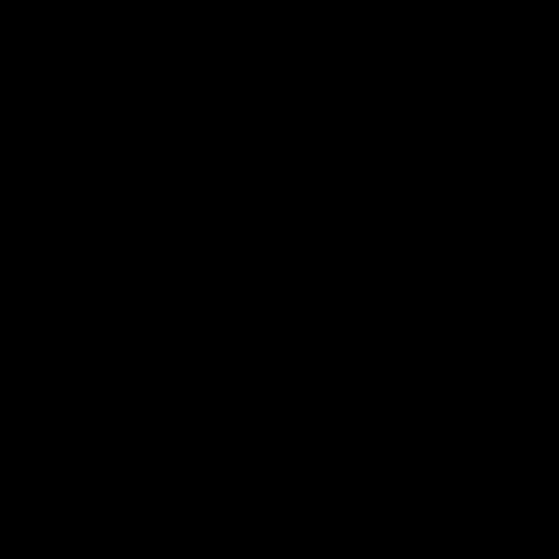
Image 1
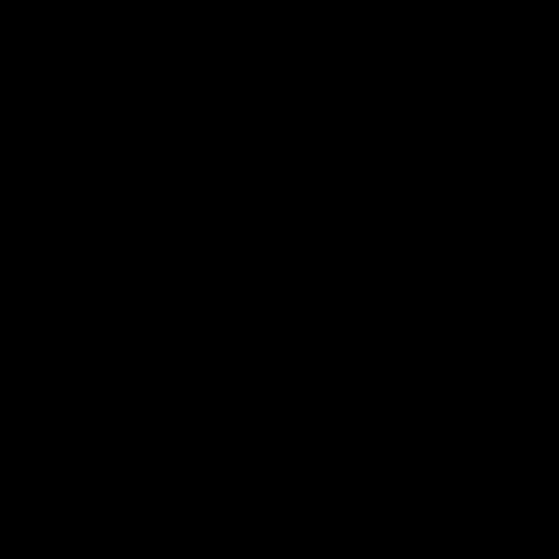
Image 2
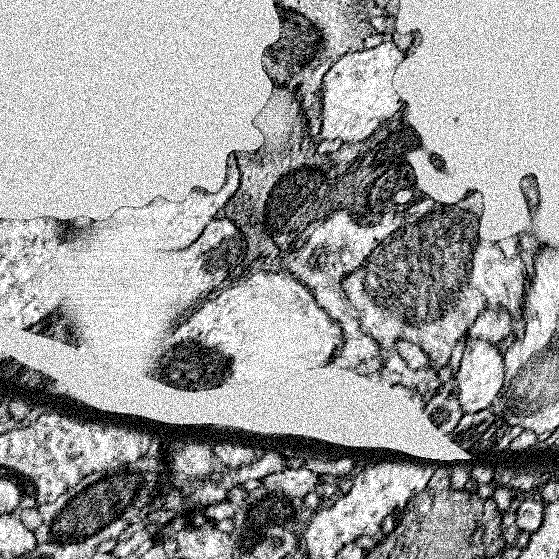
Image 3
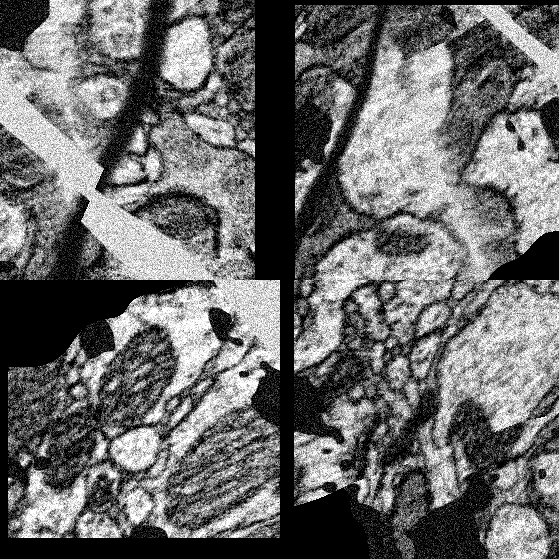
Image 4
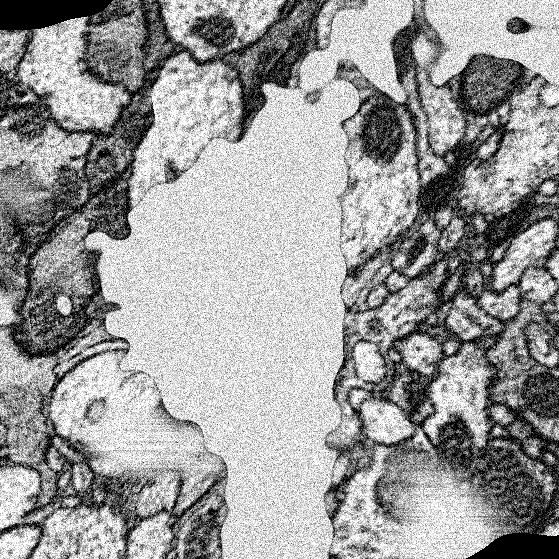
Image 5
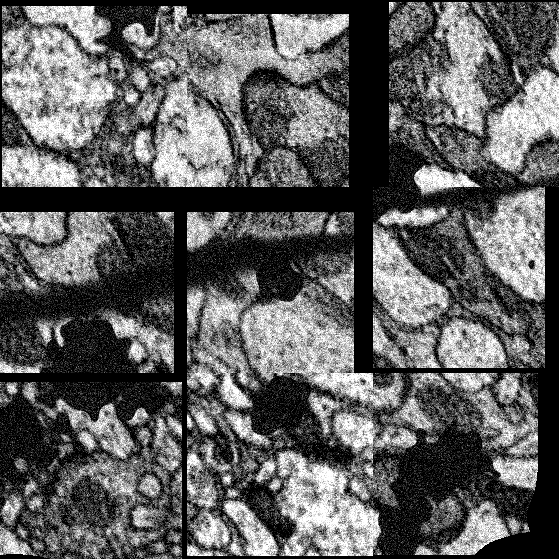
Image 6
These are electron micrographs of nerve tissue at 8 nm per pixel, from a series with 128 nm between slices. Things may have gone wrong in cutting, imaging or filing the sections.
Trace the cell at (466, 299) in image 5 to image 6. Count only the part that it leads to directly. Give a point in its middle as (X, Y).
(169, 453)

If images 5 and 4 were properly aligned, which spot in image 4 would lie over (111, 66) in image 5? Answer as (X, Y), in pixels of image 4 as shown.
(485, 206)

